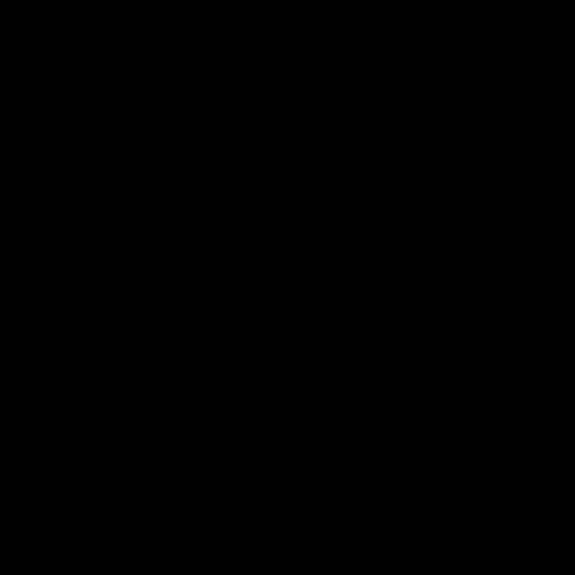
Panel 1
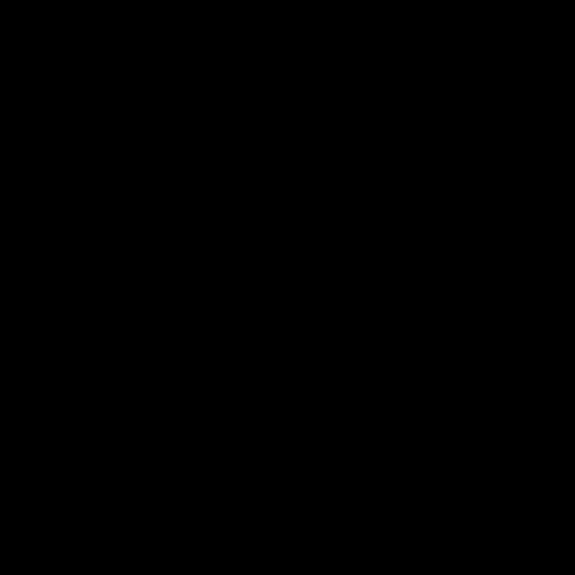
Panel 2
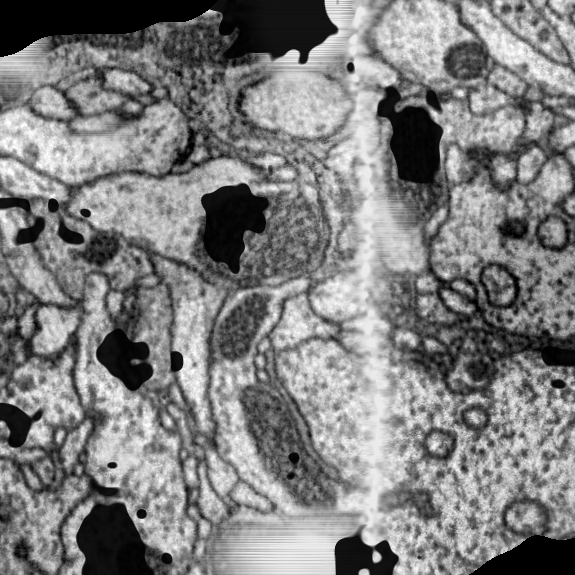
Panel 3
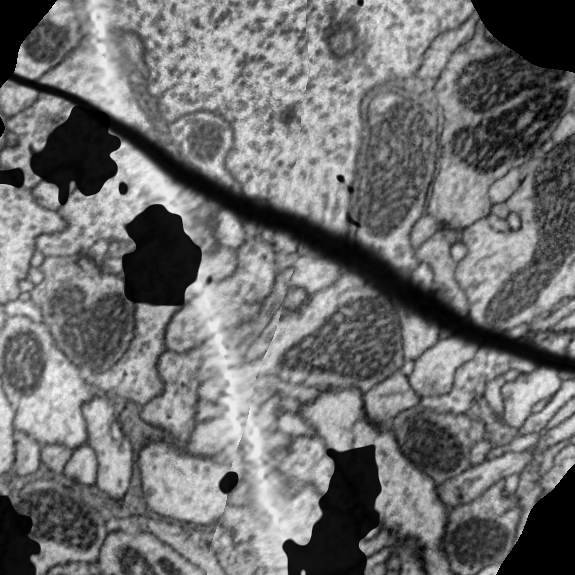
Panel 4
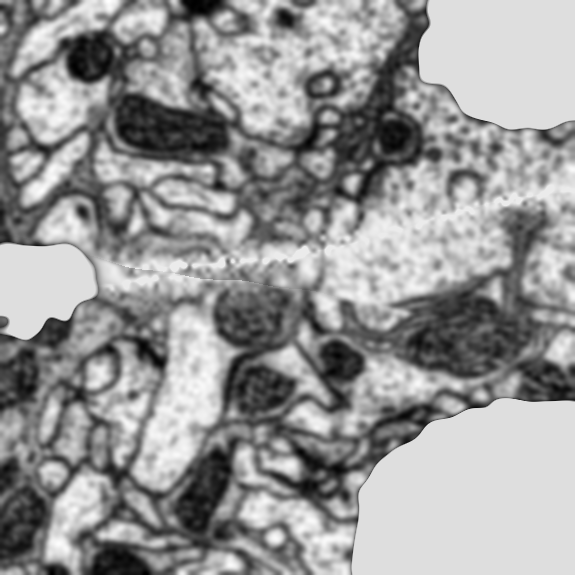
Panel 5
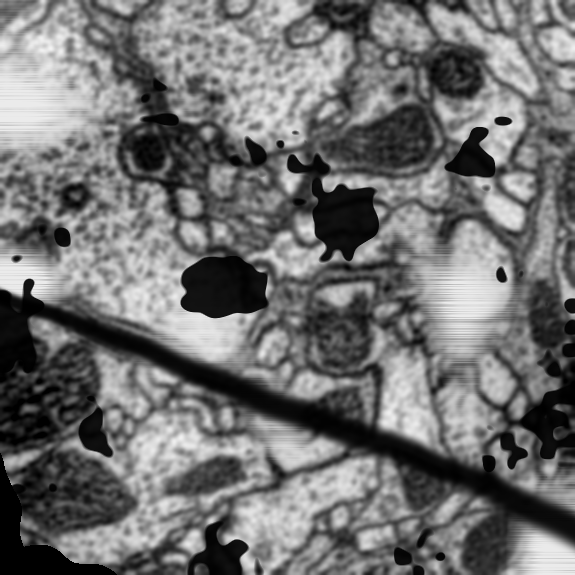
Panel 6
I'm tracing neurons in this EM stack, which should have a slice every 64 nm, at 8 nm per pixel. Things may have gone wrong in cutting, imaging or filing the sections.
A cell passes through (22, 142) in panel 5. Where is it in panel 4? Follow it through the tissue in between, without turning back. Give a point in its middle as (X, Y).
(55, 456)

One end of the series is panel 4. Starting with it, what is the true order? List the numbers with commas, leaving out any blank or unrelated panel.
4, 6, 5, 3

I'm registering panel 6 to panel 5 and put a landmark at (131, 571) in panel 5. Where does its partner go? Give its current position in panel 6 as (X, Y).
(487, 536)

